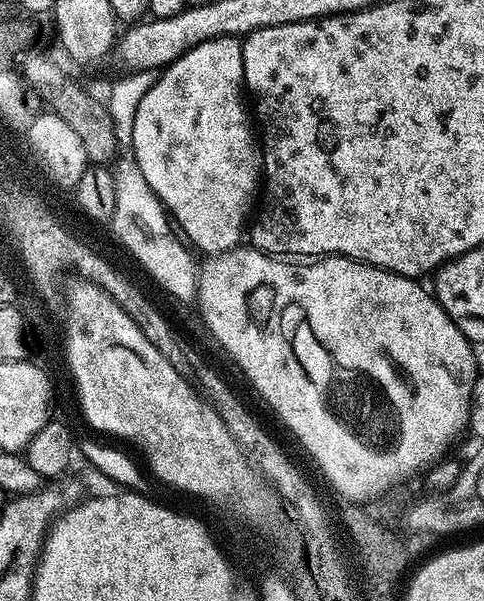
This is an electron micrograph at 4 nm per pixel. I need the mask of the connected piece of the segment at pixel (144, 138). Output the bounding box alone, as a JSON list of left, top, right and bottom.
[132,35,262,255]

